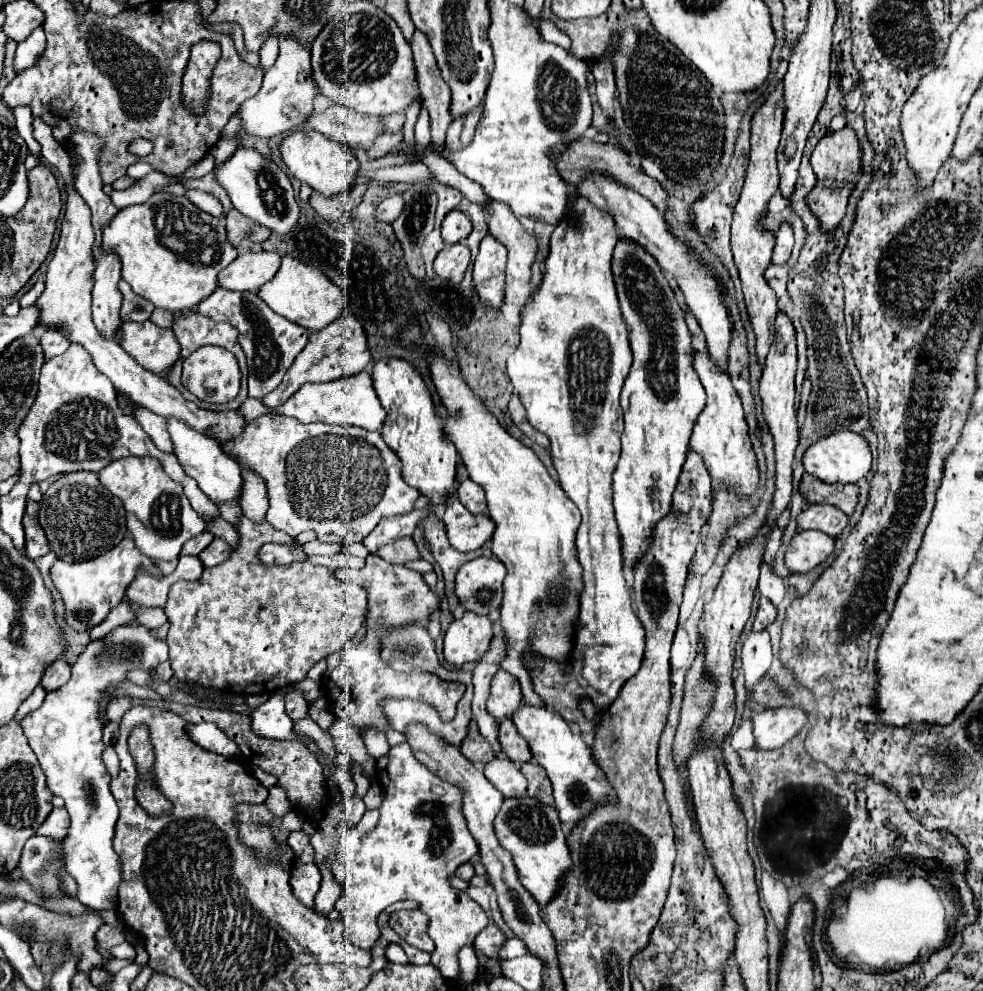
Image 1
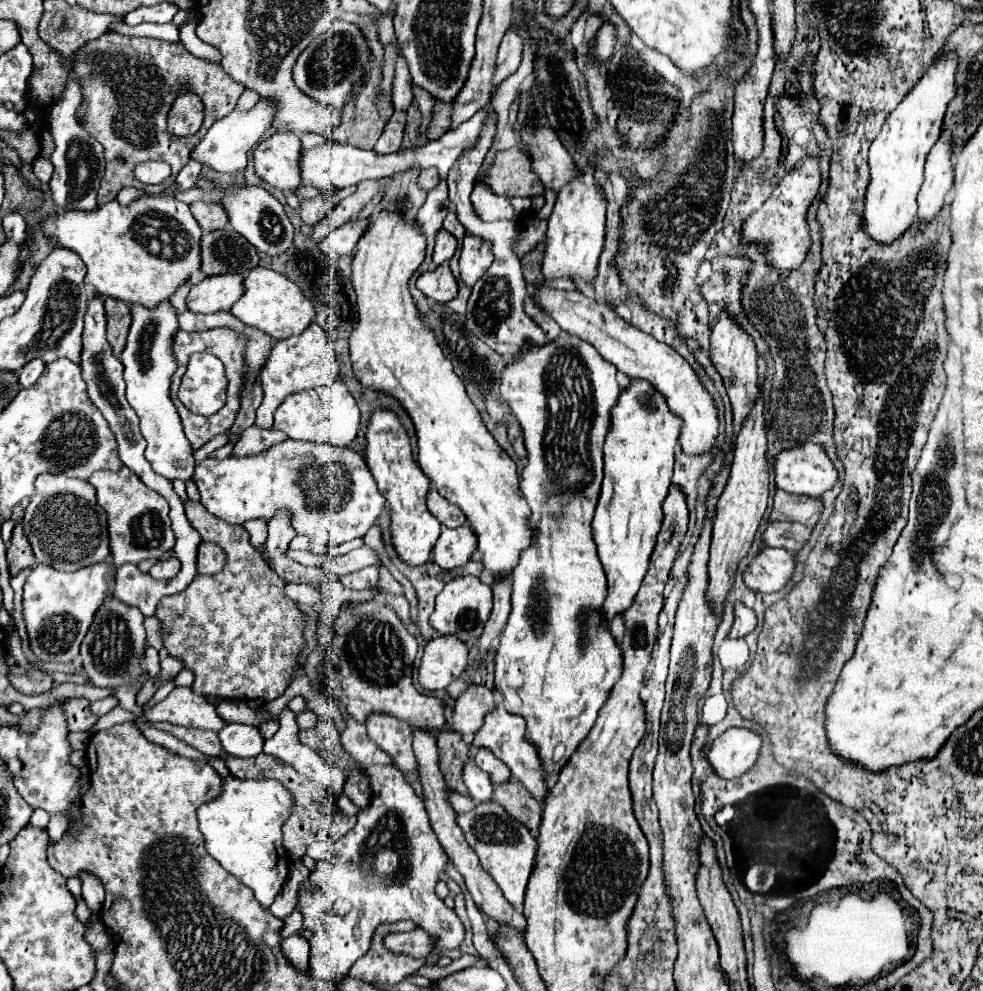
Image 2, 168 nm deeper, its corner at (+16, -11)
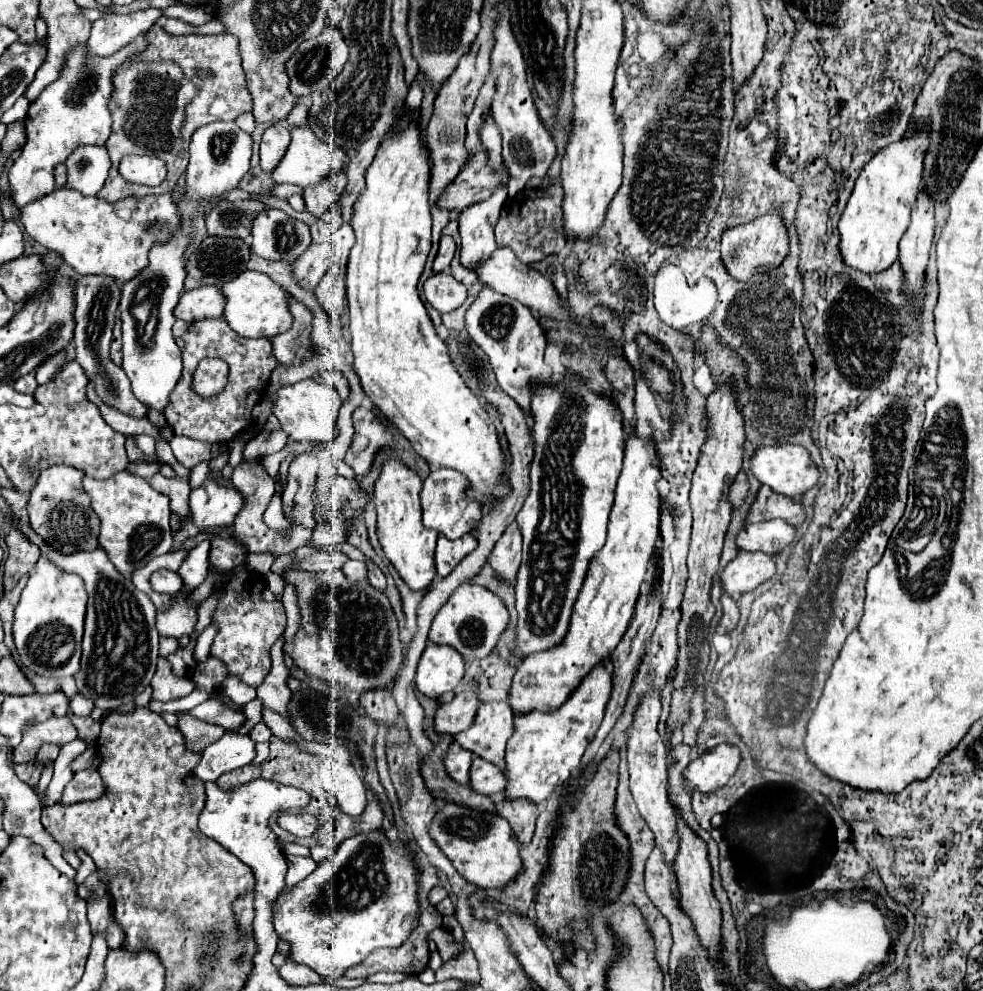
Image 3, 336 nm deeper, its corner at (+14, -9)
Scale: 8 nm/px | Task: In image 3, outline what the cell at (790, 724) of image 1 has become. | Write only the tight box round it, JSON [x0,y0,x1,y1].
[684,743,742,793]

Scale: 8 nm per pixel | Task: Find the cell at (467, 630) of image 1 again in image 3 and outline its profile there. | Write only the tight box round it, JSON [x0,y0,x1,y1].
[416,643,464,697]

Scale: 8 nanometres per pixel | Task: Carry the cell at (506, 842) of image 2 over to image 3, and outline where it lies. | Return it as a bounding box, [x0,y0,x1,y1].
[430,803,522,889]

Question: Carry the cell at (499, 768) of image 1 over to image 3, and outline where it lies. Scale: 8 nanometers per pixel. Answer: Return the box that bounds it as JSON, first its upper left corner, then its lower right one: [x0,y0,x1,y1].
[444,743,472,785]

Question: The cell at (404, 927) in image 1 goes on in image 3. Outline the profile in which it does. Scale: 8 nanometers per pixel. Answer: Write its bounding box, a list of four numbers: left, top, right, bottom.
[428,927,460,961]

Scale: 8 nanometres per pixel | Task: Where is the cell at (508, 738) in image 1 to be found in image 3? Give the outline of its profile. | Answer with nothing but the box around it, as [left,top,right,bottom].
[470,757,508,795]

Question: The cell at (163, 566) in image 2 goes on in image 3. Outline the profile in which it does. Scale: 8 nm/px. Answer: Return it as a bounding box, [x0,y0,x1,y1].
[150,569,182,593]

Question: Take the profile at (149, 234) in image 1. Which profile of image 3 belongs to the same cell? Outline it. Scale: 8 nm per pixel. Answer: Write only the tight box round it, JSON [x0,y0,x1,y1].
[20,189,182,285]

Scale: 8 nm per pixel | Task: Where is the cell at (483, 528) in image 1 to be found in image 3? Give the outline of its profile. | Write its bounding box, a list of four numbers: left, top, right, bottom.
[436,533,476,577]

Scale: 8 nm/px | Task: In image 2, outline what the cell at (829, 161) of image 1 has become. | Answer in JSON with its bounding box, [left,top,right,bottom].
[740,159,820,269]

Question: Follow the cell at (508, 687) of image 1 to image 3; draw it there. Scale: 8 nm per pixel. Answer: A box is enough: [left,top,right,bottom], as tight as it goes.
[434,691,478,735]

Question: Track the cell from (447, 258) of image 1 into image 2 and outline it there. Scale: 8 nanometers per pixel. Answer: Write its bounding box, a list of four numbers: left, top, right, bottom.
[416,263,458,305]

